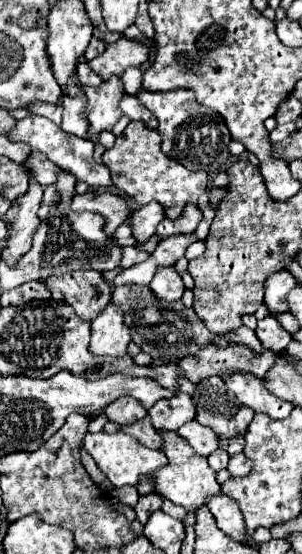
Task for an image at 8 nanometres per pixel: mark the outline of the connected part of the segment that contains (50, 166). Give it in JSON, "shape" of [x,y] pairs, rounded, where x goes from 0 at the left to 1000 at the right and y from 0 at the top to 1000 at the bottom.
{"shape":[[[103,276],[83,301],[96,305],[96,312],[109,312],[109,319],[142,334],[182,334],[182,327],[195,323],[195,316],[209,312],[209,305],[195,305],[182,294],[156,291],[156,283],[142,283],[142,276]]]}

